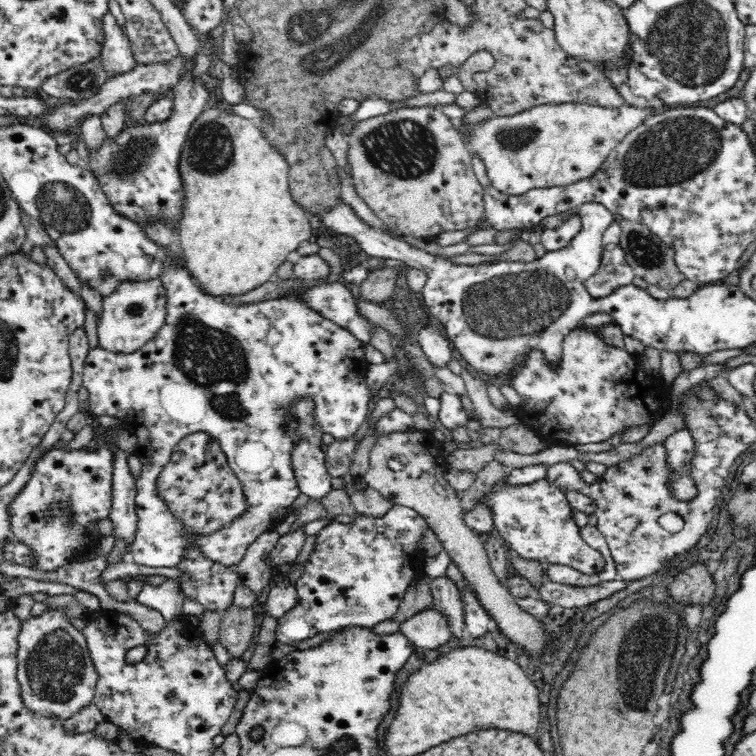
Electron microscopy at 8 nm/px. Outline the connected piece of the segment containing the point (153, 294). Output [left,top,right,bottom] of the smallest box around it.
[97,278,166,355]

